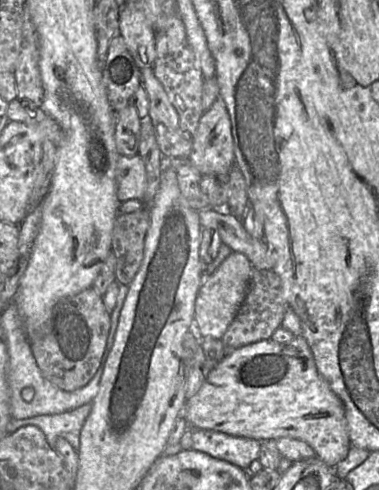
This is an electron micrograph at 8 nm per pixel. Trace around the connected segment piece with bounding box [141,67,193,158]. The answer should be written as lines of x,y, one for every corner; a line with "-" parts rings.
153,67
141,70
142,86
149,97
149,117
155,129
156,139
164,158
188,158
193,139
180,127
179,115
154,74

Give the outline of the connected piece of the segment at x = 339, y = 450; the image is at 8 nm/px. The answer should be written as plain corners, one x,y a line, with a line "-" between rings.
301,336
288,344
271,339
254,342
236,349
212,369
200,390
187,399
182,415
189,429
222,432
258,441
294,438
306,442
327,466
334,469
347,457
351,447
345,409
340,398
319,374
312,352

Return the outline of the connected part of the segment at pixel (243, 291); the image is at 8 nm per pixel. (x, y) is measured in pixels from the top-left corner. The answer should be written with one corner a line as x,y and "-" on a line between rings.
233,251
215,271
205,276
195,302
194,329
200,338
223,337
246,297
253,269
245,254

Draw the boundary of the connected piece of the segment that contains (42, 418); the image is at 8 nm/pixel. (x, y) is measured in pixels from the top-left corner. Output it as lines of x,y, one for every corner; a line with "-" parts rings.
87,403
60,414
39,415
21,420
11,418
7,431
11,434
23,426
33,425
44,433
49,445
54,449
57,439
64,438
78,451
80,433
91,410
92,403

